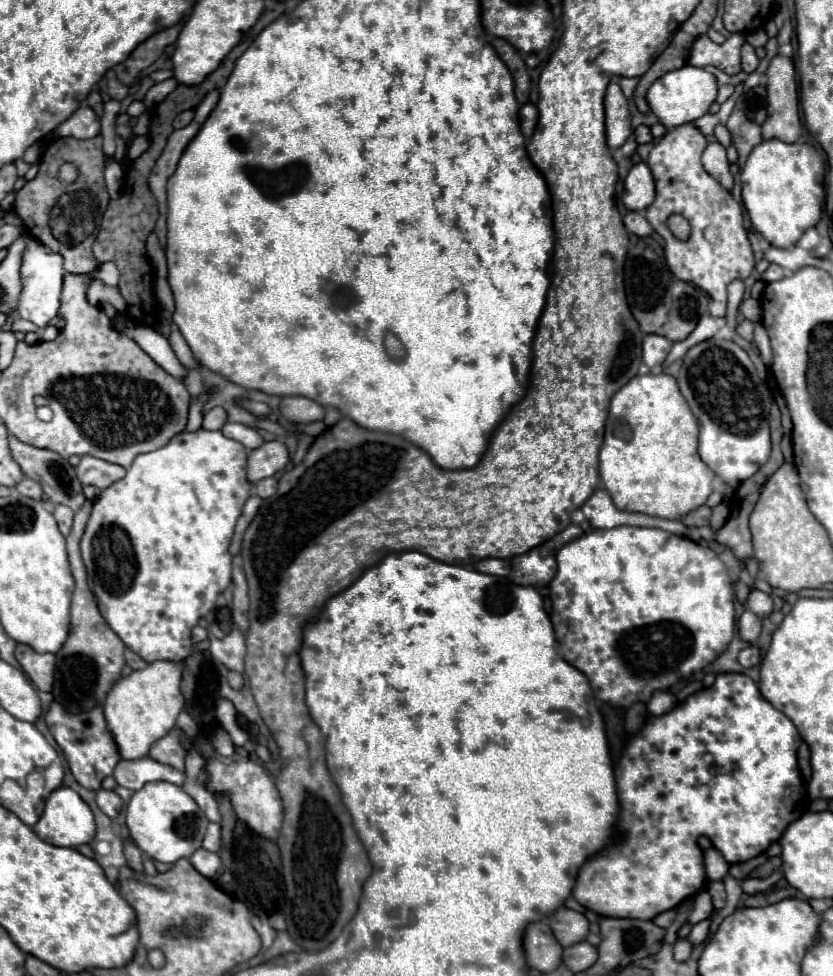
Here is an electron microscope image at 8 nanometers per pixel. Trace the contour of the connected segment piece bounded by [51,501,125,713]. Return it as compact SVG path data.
M87 501L77 513L75 513L75 523L73 529L67 537L67 553L69 553L69 563L75 579L75 591L73 591L73 601L71 601L71 633L65 645L57 651L57 671L55 671L55 685L53 685L53 697L57 703L61 703L69 713L85 713L95 707L99 707L109 693L109 687L121 679L121 669L125 665L125 645L123 641L111 631L111 627L105 623L101 617L93 595L87 587L87 571L81 561L81 551L79 551L79 541L85 531L87 519L91 513L91 501Z

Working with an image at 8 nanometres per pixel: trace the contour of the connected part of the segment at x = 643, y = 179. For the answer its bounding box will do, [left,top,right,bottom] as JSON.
[623,163,655,211]

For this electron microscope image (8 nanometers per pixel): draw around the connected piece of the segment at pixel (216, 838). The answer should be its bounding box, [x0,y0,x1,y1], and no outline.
[203,823,221,853]

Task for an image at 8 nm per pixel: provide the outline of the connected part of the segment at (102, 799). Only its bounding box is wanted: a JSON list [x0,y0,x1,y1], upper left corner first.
[97,789,123,819]

